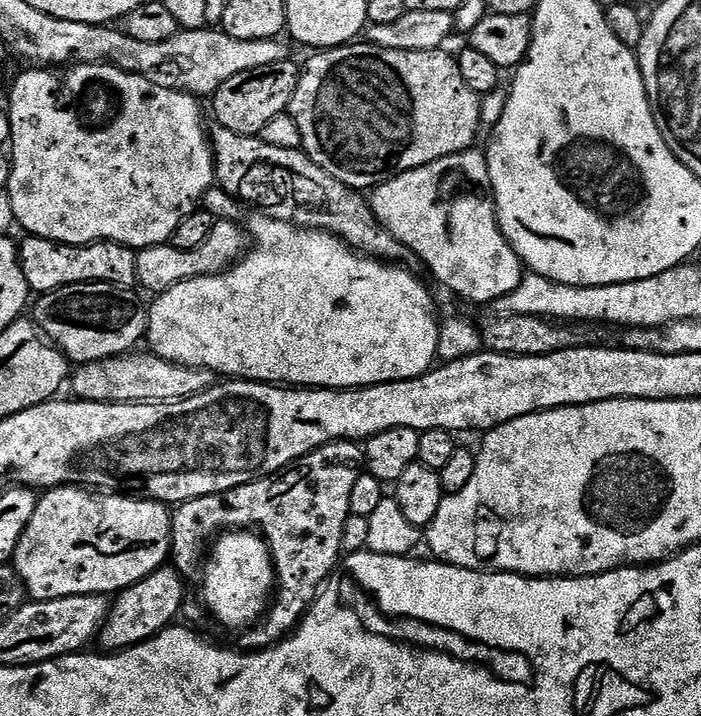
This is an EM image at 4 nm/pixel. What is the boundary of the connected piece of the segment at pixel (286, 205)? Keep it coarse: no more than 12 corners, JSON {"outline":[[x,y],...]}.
{"outline":[[210,132],[215,183],[272,219],[413,263],[369,197],[303,150]]}

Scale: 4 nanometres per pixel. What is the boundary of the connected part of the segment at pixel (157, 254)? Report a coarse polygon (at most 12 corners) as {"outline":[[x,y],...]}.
{"outline":[[217,219],[202,246],[136,252],[137,285],[151,294],[227,272],[244,232]]}

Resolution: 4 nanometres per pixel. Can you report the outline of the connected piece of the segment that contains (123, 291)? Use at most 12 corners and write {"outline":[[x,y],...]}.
{"outline":[[117,284],[37,295],[30,316],[76,366],[133,351],[148,308]]}

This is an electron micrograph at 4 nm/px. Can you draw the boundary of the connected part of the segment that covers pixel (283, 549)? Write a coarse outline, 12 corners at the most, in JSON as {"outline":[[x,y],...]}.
{"outline":[[359,443],[171,509],[171,563],[201,571],[225,530],[259,530],[280,620],[341,563]]}

